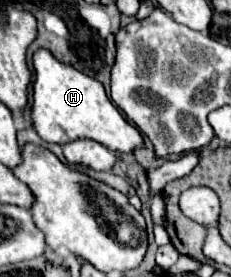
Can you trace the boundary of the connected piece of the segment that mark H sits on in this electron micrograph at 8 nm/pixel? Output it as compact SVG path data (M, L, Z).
M40 48L34 54L34 102L32 102L32 122L34 130L42 140L64 146L74 138L90 138L108 150L116 152L134 152L144 146L144 140L136 126L132 126L124 114L110 102L104 86L78 72L70 64L58 62L48 50Z

